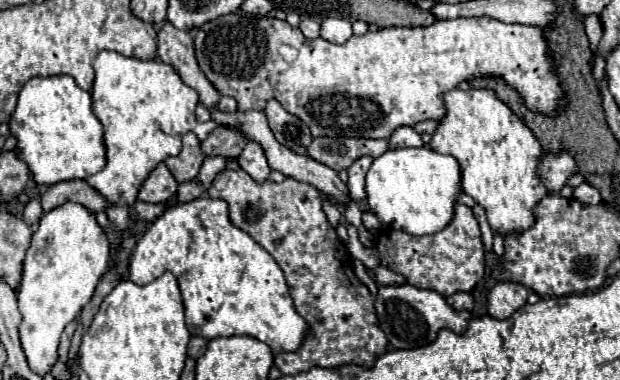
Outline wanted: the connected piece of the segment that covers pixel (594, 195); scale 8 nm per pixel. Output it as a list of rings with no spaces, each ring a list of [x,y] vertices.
[[[584,182],[584,184],[580,184],[578,188],[574,188],[574,198],[578,200],[578,202],[584,202],[584,204],[600,204],[600,190],[598,188],[594,188],[594,186],[590,186],[588,182]]]

